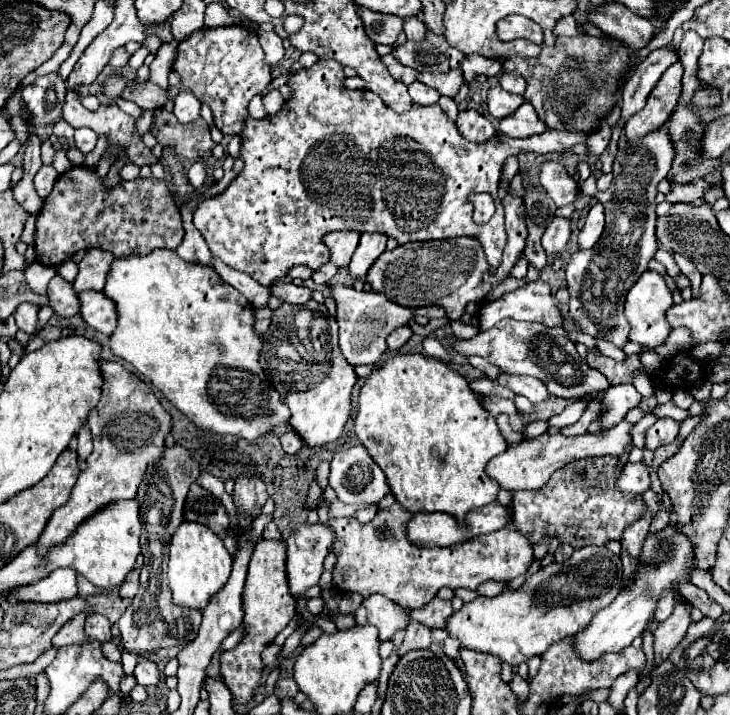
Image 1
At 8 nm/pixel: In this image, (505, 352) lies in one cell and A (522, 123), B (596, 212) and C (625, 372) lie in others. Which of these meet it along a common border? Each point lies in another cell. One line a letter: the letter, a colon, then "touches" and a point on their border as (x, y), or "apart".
A: apart
B: apart
C: touches (599, 371)

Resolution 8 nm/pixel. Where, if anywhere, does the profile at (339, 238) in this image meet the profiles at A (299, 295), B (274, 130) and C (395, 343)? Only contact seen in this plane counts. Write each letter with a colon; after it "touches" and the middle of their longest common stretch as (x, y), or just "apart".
A: apart
B: touches (334, 230)
C: apart

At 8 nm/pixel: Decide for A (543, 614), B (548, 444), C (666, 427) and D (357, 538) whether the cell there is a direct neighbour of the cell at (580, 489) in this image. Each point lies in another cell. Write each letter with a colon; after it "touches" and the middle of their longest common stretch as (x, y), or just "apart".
A: touches (590, 545)
B: touches (565, 465)
C: apart
D: touches (522, 533)

